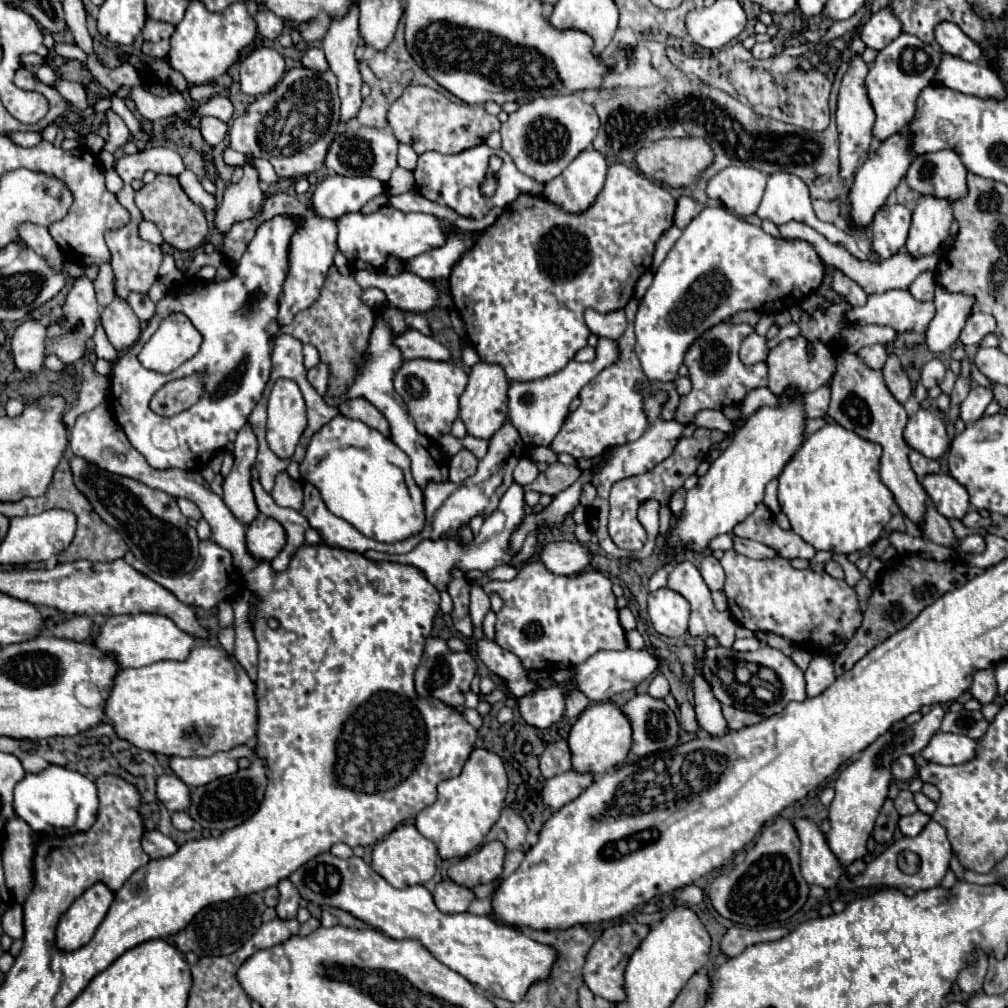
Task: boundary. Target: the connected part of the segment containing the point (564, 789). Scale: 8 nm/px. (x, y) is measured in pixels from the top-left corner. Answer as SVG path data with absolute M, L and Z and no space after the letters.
M574 769L554 775L544 785L544 793L542 793L544 805L548 805L552 811L558 811L560 807L576 799L586 787L590 787L592 779L594 779L592 773L578 773Z

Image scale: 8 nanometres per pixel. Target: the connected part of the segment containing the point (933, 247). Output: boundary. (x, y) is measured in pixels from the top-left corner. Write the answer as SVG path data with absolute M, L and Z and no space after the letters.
M932 195L920 197L906 241L908 255L920 259L924 255L936 253L950 235L952 219L952 205L946 199L938 199Z

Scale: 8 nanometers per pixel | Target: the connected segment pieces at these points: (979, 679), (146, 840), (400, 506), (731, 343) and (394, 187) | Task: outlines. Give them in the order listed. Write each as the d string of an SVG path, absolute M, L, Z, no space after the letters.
M984 669L984 671L976 671L970 693L974 699L978 699L982 705L992 703L996 697L996 679L994 679L994 671L992 669Z
M154 829L154 831L146 831L144 833L142 849L146 851L146 855L150 859L160 859L160 857L168 857L168 855L176 853L178 847L170 837L166 837L166 835L162 835L160 831Z
M336 415L330 423L326 423L316 435L312 437L306 457L300 463L300 477L306 483L312 483L326 507L346 519L350 525L354 525L362 535L378 541L378 543L398 543L412 535L418 535L424 527L426 515L424 515L424 493L416 485L410 473L410 459L400 451L388 437L384 437L380 431L370 429L368 425L348 419L344 415Z
M730 319L710 327L704 331L686 351L684 365L690 371L690 381L692 381L692 391L680 399L678 411L676 411L676 421L682 425L688 425L694 415L702 409L722 409L726 405L738 405L744 395L756 387L764 387L768 383L766 379L766 363L756 363L756 365L744 365L738 359L738 349L740 343L754 331L752 325L748 323L732 323Z
M396 167L386 185L386 191L388 191L388 195L402 195L406 191L412 191L414 185L416 185L416 181L414 181L412 171L408 171L404 167Z

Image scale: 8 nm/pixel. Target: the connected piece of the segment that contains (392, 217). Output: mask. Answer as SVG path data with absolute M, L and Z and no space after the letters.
M384 205L380 211L372 215L348 213L340 217L336 225L338 225L338 249L348 259L352 269L366 269L366 271L380 271L388 257L408 261L416 255L442 247L450 233L458 235L460 239L472 237L472 231L462 231L448 219L440 219L436 215L426 213L402 213L390 205Z

